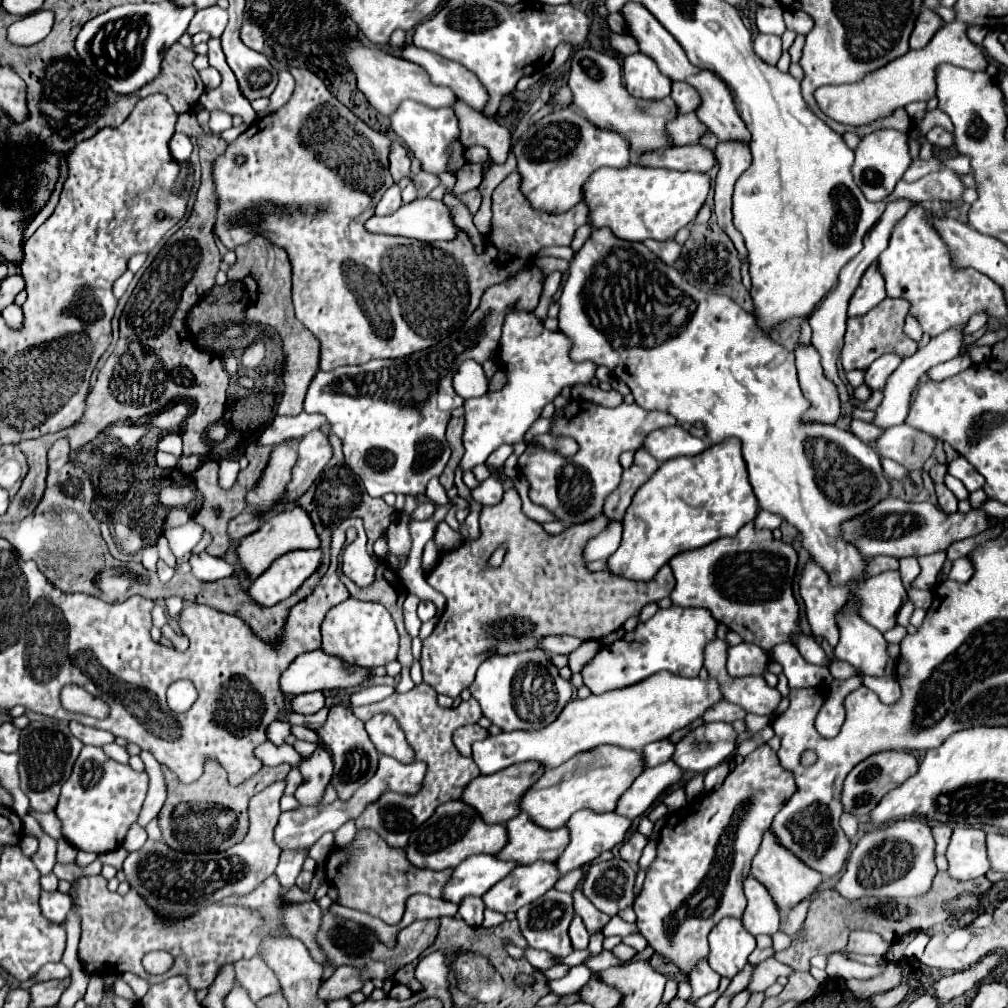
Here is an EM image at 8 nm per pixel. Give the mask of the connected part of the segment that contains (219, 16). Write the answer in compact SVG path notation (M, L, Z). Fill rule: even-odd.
M210 6L210 8L204 8L204 10L198 10L188 26L188 32L190 34L196 34L196 32L210 32L214 38L220 38L224 28L228 24L228 14L226 10L218 8L218 6Z

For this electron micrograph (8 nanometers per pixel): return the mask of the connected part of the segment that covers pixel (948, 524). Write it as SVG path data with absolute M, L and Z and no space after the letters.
M886 498L866 514L842 524L842 532L844 538L856 544L864 556L884 554L904 558L948 550L952 542L978 536L982 530L986 530L986 526L988 526L986 512L980 510L970 510L968 514L962 512L946 514L930 502L904 502L898 498Z

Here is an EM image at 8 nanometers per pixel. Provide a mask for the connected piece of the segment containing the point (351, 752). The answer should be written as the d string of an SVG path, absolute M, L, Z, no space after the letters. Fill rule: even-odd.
M338 702L330 708L328 712L328 718L326 722L316 728L316 734L320 736L320 740L324 744L330 746L330 752L334 756L334 776L332 776L332 786L336 788L338 792L338 798L340 800L348 800L364 782L368 782L374 774L376 774L376 768L378 768L378 750L374 748L372 740L368 738L368 732L364 728L364 722L358 720L354 714L352 714L352 708Z

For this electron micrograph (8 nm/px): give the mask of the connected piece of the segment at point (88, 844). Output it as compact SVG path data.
M84 746L72 776L62 786L58 804L54 808L60 824L62 836L78 850L86 852L110 852L122 846L126 832L132 822L136 822L142 802L148 790L148 774L136 772L128 764L120 764L104 754L102 748Z

